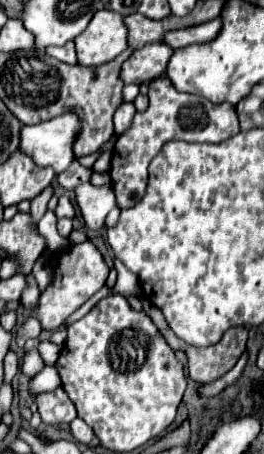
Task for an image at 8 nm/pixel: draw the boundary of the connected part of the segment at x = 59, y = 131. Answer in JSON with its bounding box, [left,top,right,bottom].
[20,111,82,173]

